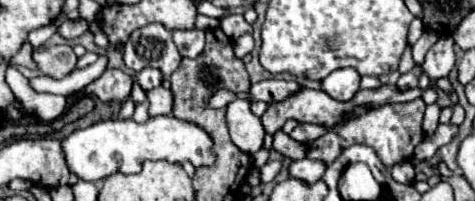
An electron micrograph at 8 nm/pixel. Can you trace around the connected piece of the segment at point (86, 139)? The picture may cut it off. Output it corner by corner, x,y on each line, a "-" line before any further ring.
173,115
151,117
147,123
139,125
133,119
115,119
101,121
87,129
73,131
67,139
61,141
63,153
69,169
83,181
99,183
105,177
121,171
121,173
137,173
141,171
143,161
169,161
169,163
193,163
193,167
209,167
215,163
213,139
211,135
197,127
195,123
177,119

